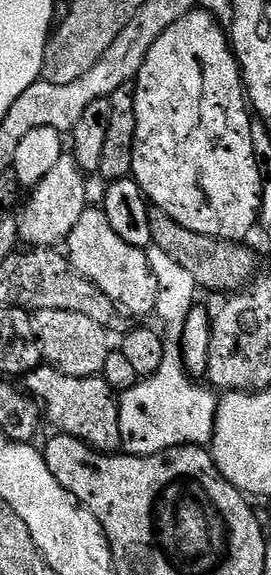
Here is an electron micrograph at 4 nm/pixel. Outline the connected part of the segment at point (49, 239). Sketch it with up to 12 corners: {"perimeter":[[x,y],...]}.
{"perimeter":[[75,155],[27,193],[18,236],[37,248],[67,241],[89,203]]}

